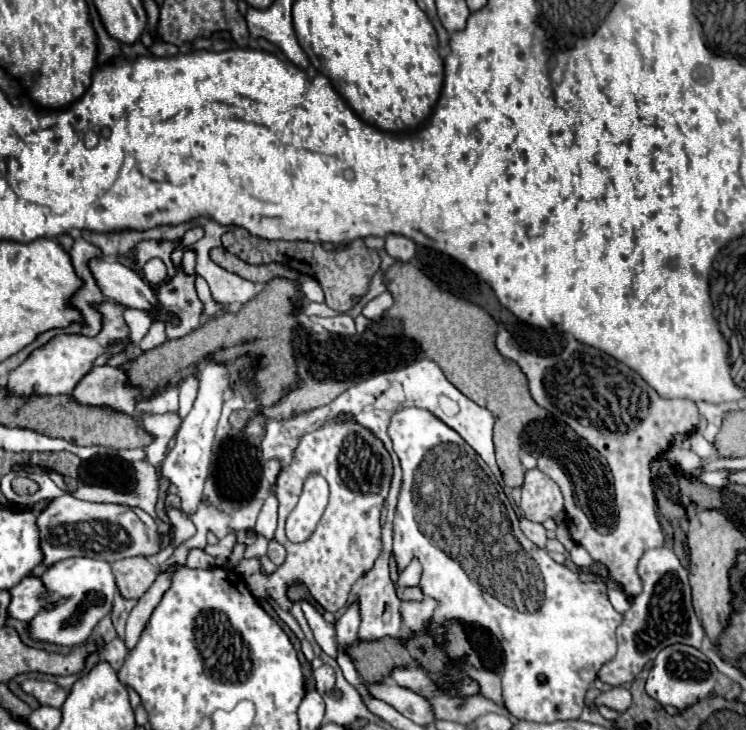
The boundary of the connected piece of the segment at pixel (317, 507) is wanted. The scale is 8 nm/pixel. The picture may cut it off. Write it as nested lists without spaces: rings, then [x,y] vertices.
[[[310,474],[304,482],[302,496],[286,520],[286,536],[290,542],[304,542],[312,536],[327,506],[329,486],[320,474]]]

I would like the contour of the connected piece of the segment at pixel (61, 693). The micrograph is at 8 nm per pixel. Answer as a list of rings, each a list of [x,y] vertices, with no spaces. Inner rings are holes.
[[[26,680],[22,684],[22,688],[24,688],[24,692],[34,694],[44,706],[52,706],[52,708],[62,708],[62,704],[68,698],[68,690],[60,688],[54,682],[48,682],[48,680]]]

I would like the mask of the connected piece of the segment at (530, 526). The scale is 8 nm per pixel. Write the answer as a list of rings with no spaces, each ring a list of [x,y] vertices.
[[[520,518],[520,530],[524,532],[526,538],[530,538],[538,548],[544,548],[546,544],[546,530],[542,524],[530,522],[528,518]]]

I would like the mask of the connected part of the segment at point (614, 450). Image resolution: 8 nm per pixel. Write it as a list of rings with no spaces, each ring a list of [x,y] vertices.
[[[500,328],[496,336],[496,348],[500,350],[500,354],[508,360],[514,360],[528,376],[534,402],[546,408],[558,420],[564,420],[570,428],[574,428],[578,436],[588,440],[588,444],[594,446],[608,460],[608,466],[614,476],[618,526],[614,532],[606,536],[598,534],[592,528],[588,516],[576,506],[572,481],[559,464],[553,464],[556,460],[548,456],[539,456],[537,468],[547,475],[549,462],[550,476],[553,467],[553,480],[562,492],[566,520],[574,542],[586,548],[596,562],[602,562],[608,568],[610,578],[624,588],[626,596],[636,596],[642,592],[642,580],[638,576],[638,562],[642,554],[648,550],[648,546],[664,546],[664,532],[656,514],[656,496],[650,466],[664,450],[668,450],[676,434],[690,434],[696,430],[700,422],[700,412],[694,402],[660,398],[626,364],[614,360],[612,356],[592,346],[574,342],[576,340],[572,338],[564,340],[564,350],[558,358],[544,358],[522,352],[506,328]]]

